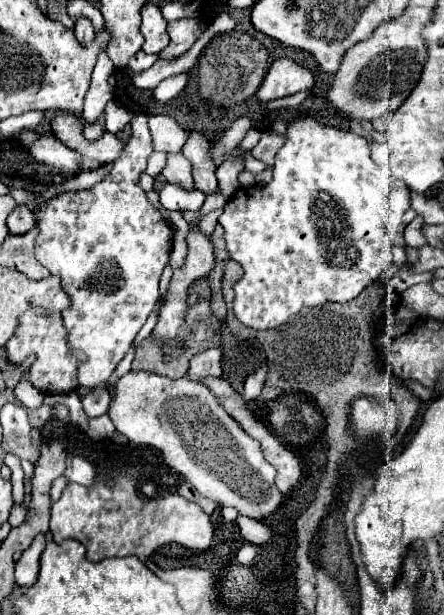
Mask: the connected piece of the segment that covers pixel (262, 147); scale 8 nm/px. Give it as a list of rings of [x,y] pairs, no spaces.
[[[263,132],[261,140],[257,142],[257,146],[251,150],[253,158],[265,162],[267,166],[273,166],[273,160],[275,160],[275,154],[279,152],[281,144],[285,142],[285,136],[279,136],[275,132]]]

